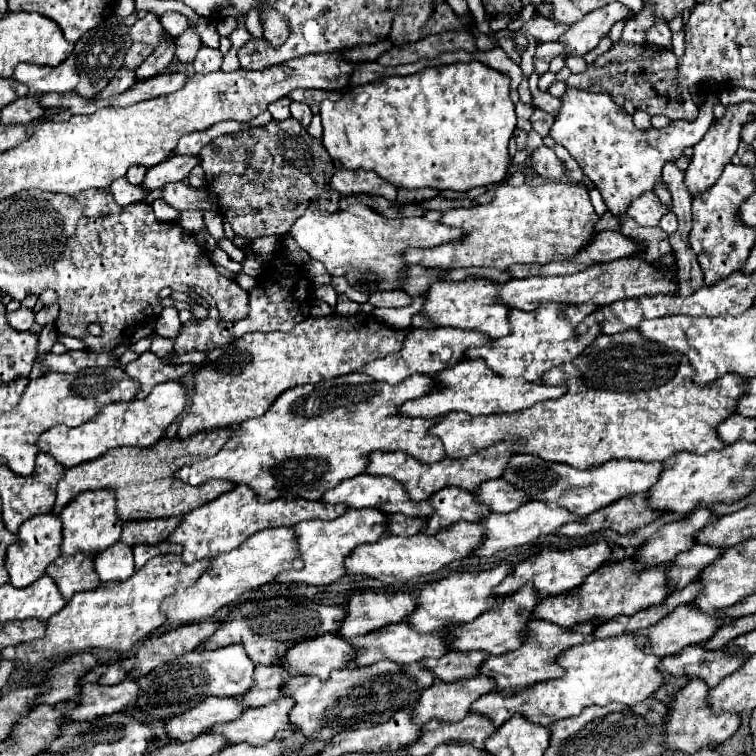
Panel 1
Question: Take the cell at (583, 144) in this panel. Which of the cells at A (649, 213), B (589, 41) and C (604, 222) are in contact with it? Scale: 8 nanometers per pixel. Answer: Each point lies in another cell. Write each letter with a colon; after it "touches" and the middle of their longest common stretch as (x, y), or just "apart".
A: touches (632, 217)
B: apart
C: touches (614, 217)

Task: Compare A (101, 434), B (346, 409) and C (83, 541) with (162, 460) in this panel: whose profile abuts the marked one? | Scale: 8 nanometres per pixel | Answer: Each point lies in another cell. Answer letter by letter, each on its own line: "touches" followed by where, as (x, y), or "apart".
A: touches (114, 448)
B: touches (200, 460)
C: touches (97, 489)

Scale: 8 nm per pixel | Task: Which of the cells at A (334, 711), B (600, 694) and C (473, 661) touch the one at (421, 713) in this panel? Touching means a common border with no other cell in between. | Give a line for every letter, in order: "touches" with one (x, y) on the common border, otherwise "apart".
A: touches (422, 693)
B: touches (480, 697)
C: touches (456, 680)

